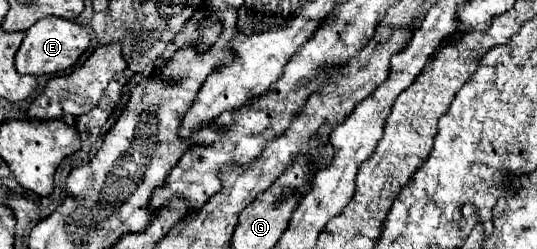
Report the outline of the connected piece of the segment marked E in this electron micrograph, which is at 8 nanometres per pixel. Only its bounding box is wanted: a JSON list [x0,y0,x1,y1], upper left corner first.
[16,16,90,74]

